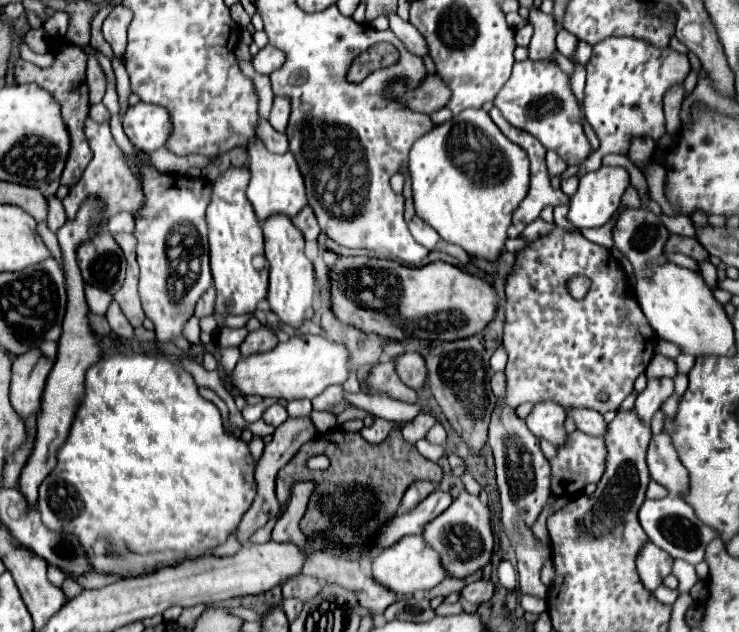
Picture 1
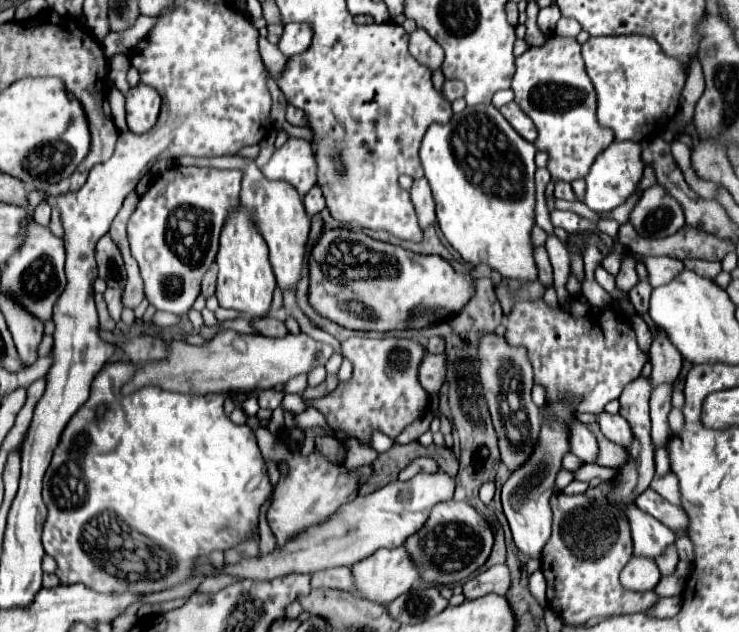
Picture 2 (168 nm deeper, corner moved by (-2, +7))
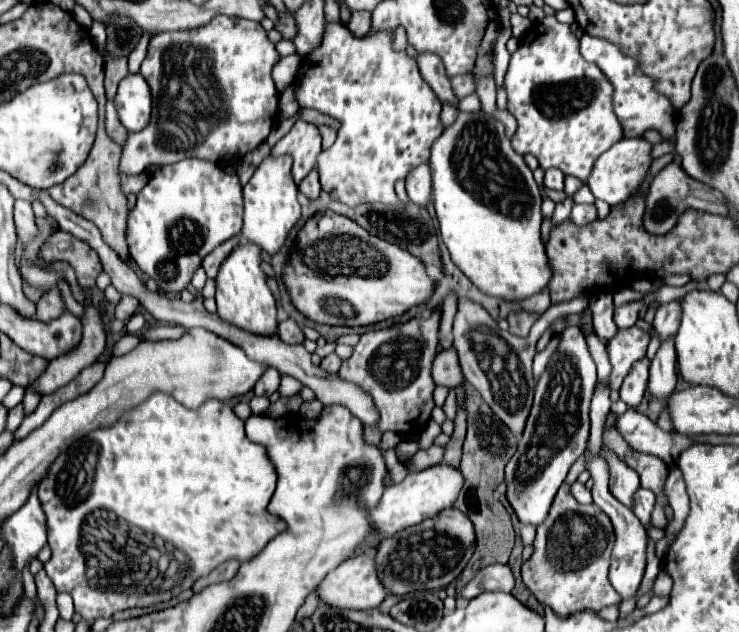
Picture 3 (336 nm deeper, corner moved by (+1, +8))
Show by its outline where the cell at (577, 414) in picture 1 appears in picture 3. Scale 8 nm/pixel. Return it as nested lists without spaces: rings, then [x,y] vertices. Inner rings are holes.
[[[629,408],[625,414],[619,416],[617,430],[633,450],[659,456],[667,464],[675,464],[677,456],[685,448],[695,444],[689,436],[659,428],[657,422],[649,420],[645,414],[633,408]]]

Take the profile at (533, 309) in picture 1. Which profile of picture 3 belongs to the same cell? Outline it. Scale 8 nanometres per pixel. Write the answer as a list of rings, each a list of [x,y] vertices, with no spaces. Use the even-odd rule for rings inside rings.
[[[639,326],[619,330],[617,336],[607,344],[607,352],[611,358],[611,366],[613,366],[613,372],[609,376],[611,390],[619,390],[633,362],[645,356],[647,346],[649,346],[649,332]]]

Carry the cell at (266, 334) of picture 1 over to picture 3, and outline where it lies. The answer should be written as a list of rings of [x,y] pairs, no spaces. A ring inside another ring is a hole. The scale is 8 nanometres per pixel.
[[[283,320],[283,322],[279,322],[277,336],[279,336],[283,342],[287,342],[287,344],[303,344],[303,340],[305,340],[301,328],[299,328],[297,322],[293,322],[293,320]]]

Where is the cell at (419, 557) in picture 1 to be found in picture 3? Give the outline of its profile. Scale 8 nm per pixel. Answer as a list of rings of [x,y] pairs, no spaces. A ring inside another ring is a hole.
[[[363,552],[355,558],[345,560],[339,568],[335,568],[333,572],[329,572],[329,576],[325,576],[325,580],[315,588],[315,594],[319,596],[319,602],[329,604],[333,608],[349,608],[349,610],[377,608],[385,600],[387,592],[381,586],[375,572],[375,552]]]

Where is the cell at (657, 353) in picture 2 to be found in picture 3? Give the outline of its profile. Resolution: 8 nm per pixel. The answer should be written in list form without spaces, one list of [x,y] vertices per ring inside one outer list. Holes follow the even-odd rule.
[[[673,300],[669,304],[661,304],[655,314],[655,320],[653,320],[653,326],[659,332],[661,340],[675,336],[679,324],[681,324],[681,308],[677,308],[677,300]]]

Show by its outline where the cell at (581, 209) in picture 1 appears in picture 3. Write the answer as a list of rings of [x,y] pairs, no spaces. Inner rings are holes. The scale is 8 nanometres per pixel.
[[[623,138],[617,144],[613,144],[607,152],[603,152],[595,162],[591,176],[587,178],[587,184],[591,192],[595,194],[595,198],[605,200],[607,204],[615,206],[615,204],[625,202],[633,192],[637,192],[637,188],[645,180],[649,166],[653,162],[651,148],[653,146],[643,138]]]

